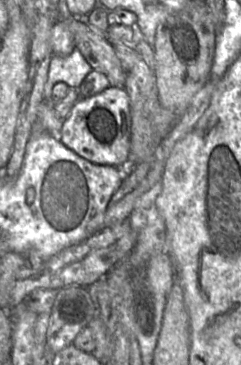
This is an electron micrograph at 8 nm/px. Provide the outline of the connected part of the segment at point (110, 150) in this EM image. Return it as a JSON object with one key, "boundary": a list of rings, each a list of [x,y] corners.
{"boundary":[[[109,86],[104,91],[92,97],[79,98],[69,115],[63,119],[61,132],[58,136],[68,149],[84,159],[100,165],[109,165],[116,168],[125,166],[130,151],[131,115],[129,95],[123,87]]]}

